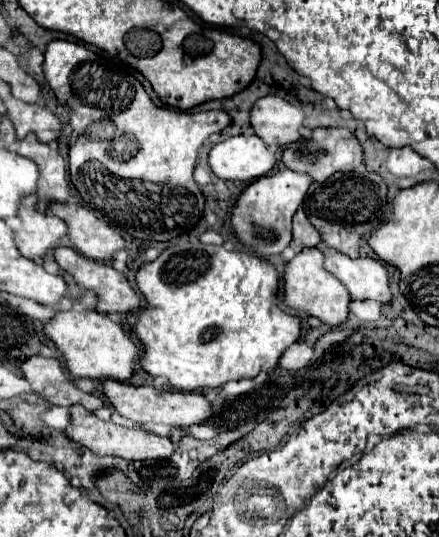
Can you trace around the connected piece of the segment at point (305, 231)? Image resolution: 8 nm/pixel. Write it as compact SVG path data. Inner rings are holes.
M298 210L294 216L294 230L292 230L292 242L290 242L292 250L300 252L306 246L318 246L320 240L322 240L320 234L312 226L312 222L304 214L304 210Z

